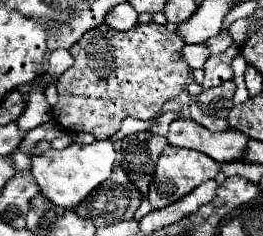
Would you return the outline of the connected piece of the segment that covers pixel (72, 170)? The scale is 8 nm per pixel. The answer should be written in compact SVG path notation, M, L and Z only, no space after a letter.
M95 141L91 145L79 145L79 143L71 143L69 147L55 151L49 149L41 155L33 155L31 159L31 173L41 189L41 193L65 207L65 209L73 209L77 207L97 185L101 185L113 171L115 165L115 155L113 155L113 143L111 141Z

